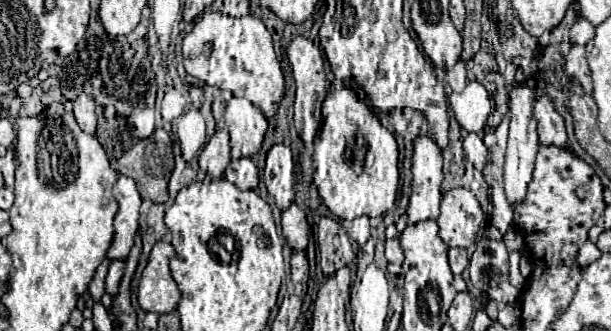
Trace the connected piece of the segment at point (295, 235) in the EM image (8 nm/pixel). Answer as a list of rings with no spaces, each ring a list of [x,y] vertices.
[[[296,204],[282,212],[282,234],[292,250],[306,250],[310,226],[306,214]]]

